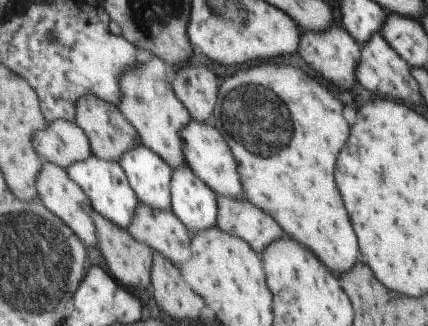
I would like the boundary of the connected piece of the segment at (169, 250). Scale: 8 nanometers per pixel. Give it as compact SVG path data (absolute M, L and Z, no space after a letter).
M139 203L126 230L131 237L151 246L177 267L193 255L191 233L170 209L151 209L149 205Z

